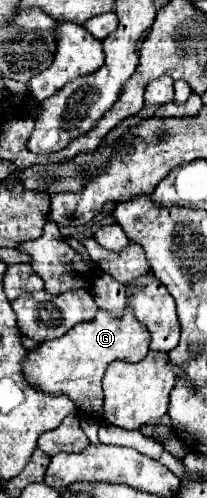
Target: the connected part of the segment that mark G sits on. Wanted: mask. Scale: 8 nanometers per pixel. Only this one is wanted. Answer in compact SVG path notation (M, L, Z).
M132 306L124 308L120 318L112 318L106 310L98 310L92 322L76 324L68 334L48 340L40 344L36 350L28 352L28 360L24 362L24 376L30 384L40 386L44 392L66 394L78 406L80 414L100 414L102 406L102 376L110 362L140 362L150 346L148 328L142 322L136 322L132 314Z

